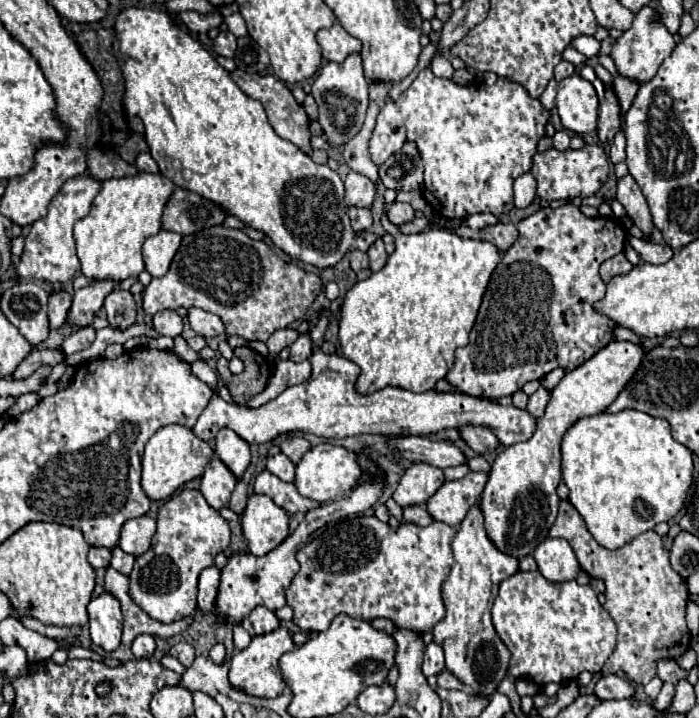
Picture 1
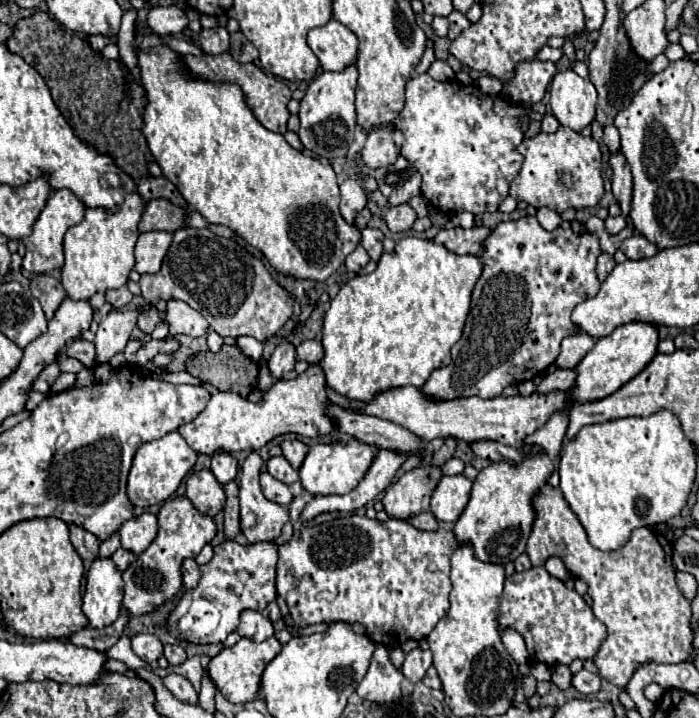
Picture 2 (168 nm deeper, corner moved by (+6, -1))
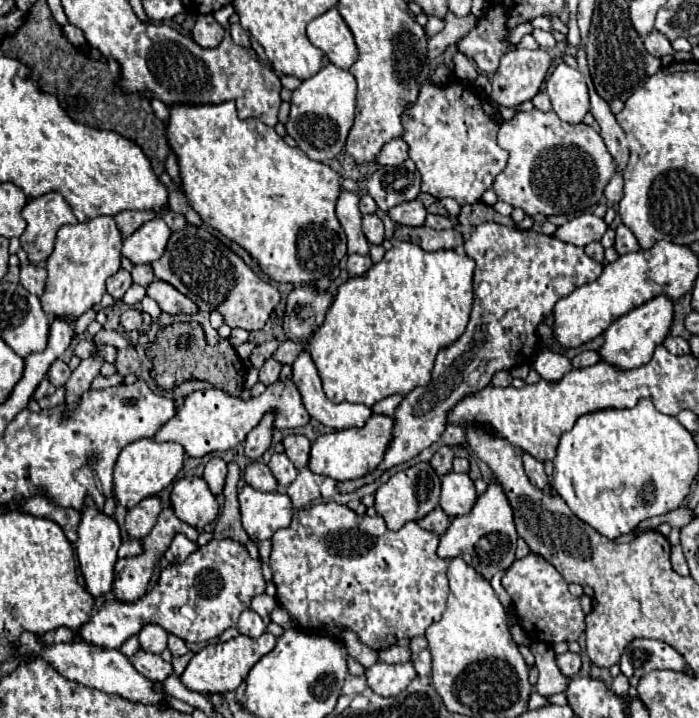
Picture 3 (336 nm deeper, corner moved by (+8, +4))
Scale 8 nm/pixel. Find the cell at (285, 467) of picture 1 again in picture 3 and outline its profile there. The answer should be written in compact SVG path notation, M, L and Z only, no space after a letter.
M274 453L268 467L270 467L272 475L276 477L276 481L278 481L278 485L282 489L288 487L296 479L296 469L294 469L294 465L290 463L290 459L284 453Z

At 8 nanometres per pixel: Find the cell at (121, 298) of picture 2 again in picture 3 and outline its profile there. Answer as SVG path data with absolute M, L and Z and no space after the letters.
M126 269L116 271L116 273L106 281L108 293L110 293L114 299L120 299L130 285L132 285L132 277L130 277L130 273L128 273Z

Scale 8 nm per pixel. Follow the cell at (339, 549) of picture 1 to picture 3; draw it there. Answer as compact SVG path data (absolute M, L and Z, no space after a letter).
M318 503L312 507L306 507L302 511L296 511L292 517L292 525L286 529L280 529L274 533L272 537L272 551L270 551L270 569L272 569L272 581L276 585L276 599L278 603L288 611L288 615L292 617L292 621L298 625L298 629L302 633L310 633L310 635L324 635L324 637L332 637L336 641L342 641L342 631L354 631L358 635L358 639L368 645L374 651L386 649L390 645L394 645L398 639L412 639L412 637L424 637L424 631L440 621L442 617L442 609L446 605L446 597L448 597L448 579L446 579L446 569L448 569L448 561L440 559L436 555L438 549L438 535L418 527L416 521L406 523L402 529L398 531L390 531L386 527L386 523L382 521L382 517L368 517L368 515L356 515L352 509L348 509L346 505L340 503Z

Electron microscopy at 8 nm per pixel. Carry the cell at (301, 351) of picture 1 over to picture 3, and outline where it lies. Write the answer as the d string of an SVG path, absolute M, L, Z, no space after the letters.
M272 357L260 367L258 371L258 381L264 383L264 385L272 385L278 381L278 375L280 375L280 369L282 365L278 365L278 361L274 361Z

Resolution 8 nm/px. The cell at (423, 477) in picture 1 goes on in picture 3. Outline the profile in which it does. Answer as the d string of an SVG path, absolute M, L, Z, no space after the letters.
M418 463L410 469L394 473L374 493L376 513L384 519L390 531L400 529L408 521L420 521L422 517L426 517L430 511L438 507L438 501L440 501L440 477L434 473L430 463Z

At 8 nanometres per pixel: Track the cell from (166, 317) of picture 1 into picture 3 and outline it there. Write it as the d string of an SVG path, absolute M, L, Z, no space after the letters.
M132 307L132 309L128 309L128 311L124 311L120 315L120 327L126 333L134 331L134 329L140 329L140 325L142 325L142 315L140 315L140 311L136 307Z

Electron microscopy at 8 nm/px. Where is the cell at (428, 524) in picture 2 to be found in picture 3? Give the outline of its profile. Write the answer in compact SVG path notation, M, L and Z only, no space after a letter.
M440 507L434 509L432 513L428 513L422 521L418 521L418 525L420 525L422 529L432 531L432 533L436 533L436 535L442 535L442 533L448 529L450 523L452 523L452 519L450 519Z

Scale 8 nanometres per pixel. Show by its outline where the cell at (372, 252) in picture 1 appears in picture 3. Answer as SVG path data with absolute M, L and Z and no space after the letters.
M364 215L362 217L362 231L372 245L380 245L384 241L384 225L378 219L378 215Z

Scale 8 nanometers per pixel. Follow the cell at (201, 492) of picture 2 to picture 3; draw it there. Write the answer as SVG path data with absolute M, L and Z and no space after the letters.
M202 477L178 479L170 493L170 507L180 521L192 525L198 531L218 517L216 497L210 493Z

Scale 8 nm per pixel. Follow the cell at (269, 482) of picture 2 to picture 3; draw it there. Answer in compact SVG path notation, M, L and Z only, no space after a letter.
M252 461L244 469L244 481L258 491L278 491L278 483L276 483L274 475L270 473L268 465L262 461Z

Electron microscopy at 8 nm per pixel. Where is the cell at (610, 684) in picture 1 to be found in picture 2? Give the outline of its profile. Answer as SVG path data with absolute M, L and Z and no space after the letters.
M580 670L574 678L572 678L572 686L582 692L582 694L596 694L602 688L602 680L598 674L592 674L588 670Z

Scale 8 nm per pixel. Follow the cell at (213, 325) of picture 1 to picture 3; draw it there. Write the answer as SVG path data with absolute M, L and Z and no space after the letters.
M154 279L148 287L146 287L148 297L152 297L162 311L176 315L176 313L196 313L198 307L186 297L182 295L178 289L174 289L170 283Z

